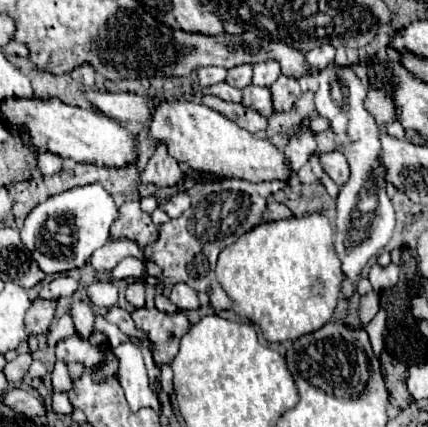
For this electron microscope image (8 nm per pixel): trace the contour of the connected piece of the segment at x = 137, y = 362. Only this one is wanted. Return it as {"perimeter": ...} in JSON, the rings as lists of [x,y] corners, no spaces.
{"perimeter":[[[123,342],[115,348],[111,348],[111,354],[119,360],[117,378],[125,390],[131,410],[137,410],[143,406],[151,406],[151,408],[159,410],[159,400],[155,398],[155,394],[149,388],[147,368],[145,368],[139,346],[133,342]]]}

